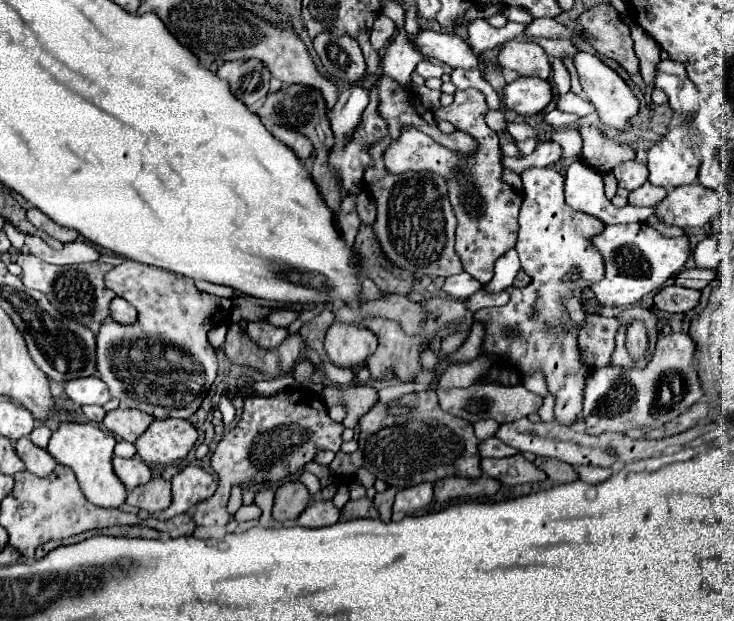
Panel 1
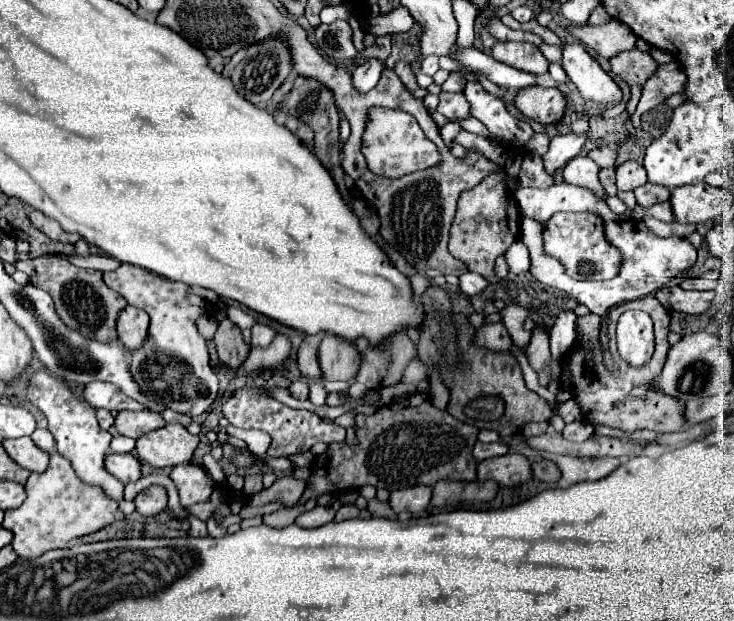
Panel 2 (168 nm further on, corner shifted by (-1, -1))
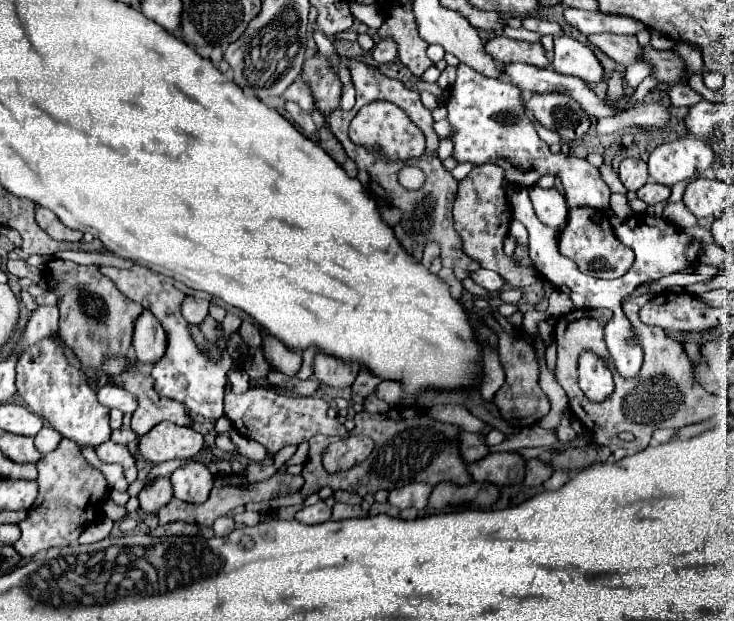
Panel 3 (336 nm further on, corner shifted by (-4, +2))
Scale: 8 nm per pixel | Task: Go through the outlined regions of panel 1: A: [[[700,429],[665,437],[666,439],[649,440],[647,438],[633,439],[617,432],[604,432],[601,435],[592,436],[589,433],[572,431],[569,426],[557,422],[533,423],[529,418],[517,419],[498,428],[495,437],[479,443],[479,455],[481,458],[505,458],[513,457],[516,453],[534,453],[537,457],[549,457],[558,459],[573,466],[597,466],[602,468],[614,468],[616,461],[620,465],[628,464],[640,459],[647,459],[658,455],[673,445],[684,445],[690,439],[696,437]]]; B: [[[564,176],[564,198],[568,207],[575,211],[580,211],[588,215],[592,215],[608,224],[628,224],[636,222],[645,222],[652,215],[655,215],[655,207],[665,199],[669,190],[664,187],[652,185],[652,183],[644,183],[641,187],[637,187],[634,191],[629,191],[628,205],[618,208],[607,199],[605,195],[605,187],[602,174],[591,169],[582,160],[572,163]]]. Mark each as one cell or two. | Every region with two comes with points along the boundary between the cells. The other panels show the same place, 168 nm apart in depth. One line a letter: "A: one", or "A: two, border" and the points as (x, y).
A: two, border (495, 435), (506, 444), (518, 452)
B: two, border (628, 204), (652, 206), (654, 208)

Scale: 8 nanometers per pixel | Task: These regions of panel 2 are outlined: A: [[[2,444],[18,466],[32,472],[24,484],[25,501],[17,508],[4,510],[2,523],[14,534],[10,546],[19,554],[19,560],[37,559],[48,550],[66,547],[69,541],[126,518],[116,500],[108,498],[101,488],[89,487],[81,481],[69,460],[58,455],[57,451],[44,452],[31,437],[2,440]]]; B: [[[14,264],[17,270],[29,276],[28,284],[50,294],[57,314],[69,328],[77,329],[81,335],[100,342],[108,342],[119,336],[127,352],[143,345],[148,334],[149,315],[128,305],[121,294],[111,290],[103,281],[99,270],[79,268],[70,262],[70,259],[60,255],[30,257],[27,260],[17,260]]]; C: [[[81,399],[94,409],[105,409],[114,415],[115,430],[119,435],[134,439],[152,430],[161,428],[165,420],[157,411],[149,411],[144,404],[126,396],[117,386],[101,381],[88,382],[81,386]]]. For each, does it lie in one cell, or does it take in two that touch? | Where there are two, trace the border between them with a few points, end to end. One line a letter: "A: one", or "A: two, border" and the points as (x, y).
A: two, border (50, 453), (46, 469), (41, 473), (32, 473)
B: two, border (127, 304), (118, 313), (115, 321), (115, 329), (118, 335)
C: two, border (145, 409), (123, 409), (114, 415)

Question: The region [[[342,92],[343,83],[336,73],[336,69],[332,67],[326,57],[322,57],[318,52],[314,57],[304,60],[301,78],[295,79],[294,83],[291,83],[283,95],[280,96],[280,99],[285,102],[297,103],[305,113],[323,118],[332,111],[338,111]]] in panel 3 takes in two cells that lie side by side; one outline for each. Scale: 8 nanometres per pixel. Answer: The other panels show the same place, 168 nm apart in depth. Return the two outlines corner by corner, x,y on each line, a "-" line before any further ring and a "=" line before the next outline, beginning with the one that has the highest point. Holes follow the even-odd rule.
316,53
304,60
301,79
312,90
320,118
338,111
343,92
343,83
326,57
=
301,78
295,79
294,83
291,83
280,96
280,99
285,102
297,103
305,113
317,115
317,106
312,90

